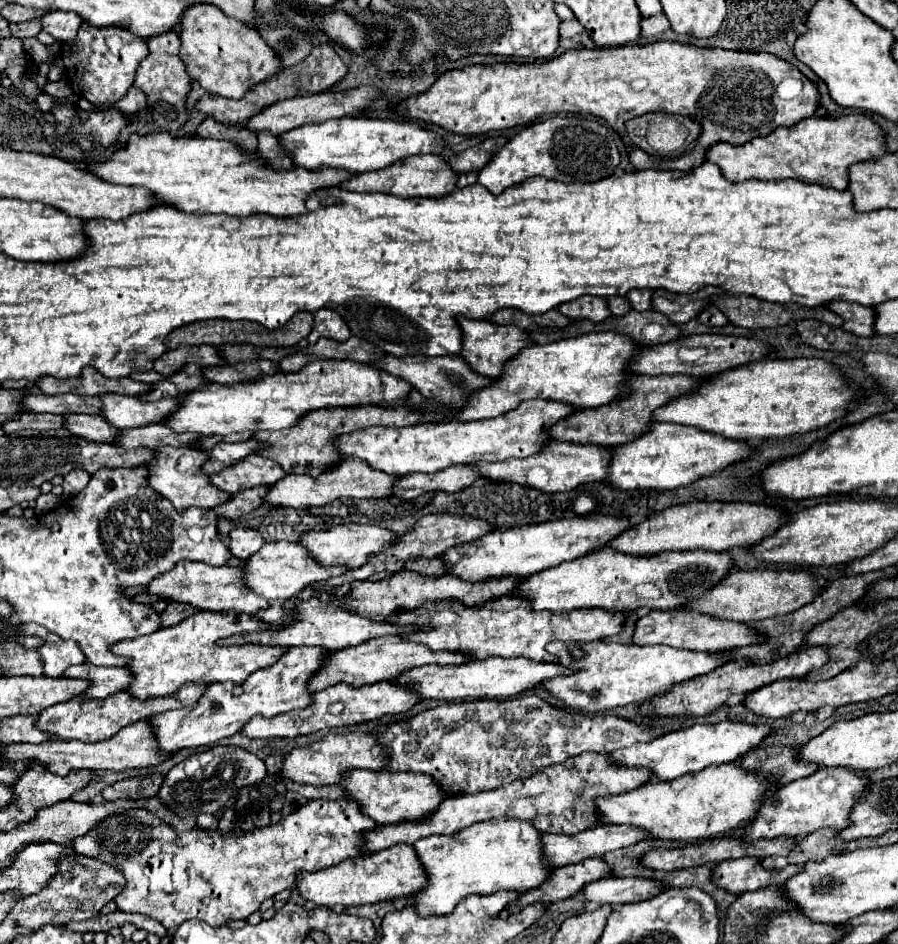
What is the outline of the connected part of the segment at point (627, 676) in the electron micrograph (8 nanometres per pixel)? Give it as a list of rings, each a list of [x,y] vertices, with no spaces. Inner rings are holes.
[[[551,643],[551,653],[559,657],[559,663],[571,669],[577,669],[569,677],[557,677],[553,681],[545,681],[545,689],[567,703],[571,709],[579,713],[603,713],[617,705],[629,705],[629,703],[641,703],[655,695],[667,693],[673,685],[685,683],[689,679],[695,679],[699,675],[707,675],[715,671],[717,667],[727,663],[727,651],[721,653],[705,653],[705,651],[687,651],[687,649],[675,649],[667,645],[621,645],[621,643],[589,643],[581,645],[585,651],[583,659],[569,657],[569,651],[559,643]]]

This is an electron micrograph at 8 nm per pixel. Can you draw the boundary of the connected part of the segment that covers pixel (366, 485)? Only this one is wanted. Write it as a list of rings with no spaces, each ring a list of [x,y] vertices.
[[[355,457],[343,459],[337,467],[325,471],[321,477],[309,477],[309,475],[287,475],[285,479],[277,481],[269,489],[269,501],[275,507],[293,507],[293,509],[309,509],[315,505],[329,505],[335,499],[351,497],[351,499],[387,499],[393,495],[393,485],[399,477],[387,475],[377,469],[373,469],[369,463],[359,461]]]

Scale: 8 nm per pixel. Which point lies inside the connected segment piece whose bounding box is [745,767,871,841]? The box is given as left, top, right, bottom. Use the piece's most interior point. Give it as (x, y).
(825, 799)

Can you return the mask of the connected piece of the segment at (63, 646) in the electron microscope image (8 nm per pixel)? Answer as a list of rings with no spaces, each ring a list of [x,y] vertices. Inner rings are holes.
[[[57,641],[57,643],[45,643],[39,653],[43,655],[45,661],[45,675],[49,677],[61,677],[67,667],[79,665],[87,661],[85,653],[75,641]]]

